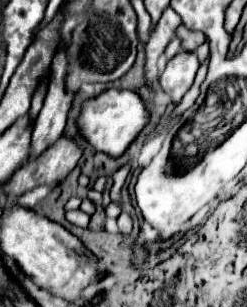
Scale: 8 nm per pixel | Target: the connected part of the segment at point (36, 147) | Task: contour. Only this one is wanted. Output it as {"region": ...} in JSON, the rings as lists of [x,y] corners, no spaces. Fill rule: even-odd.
{"region":[[[67,49],[59,51],[53,59],[53,81],[51,81],[49,93],[45,97],[43,109],[33,127],[29,159],[35,159],[47,147],[51,147],[51,143],[55,143],[65,129],[67,111],[69,111],[71,99],[73,99],[73,93],[67,93],[65,85],[63,85],[65,71],[67,71]]]}

